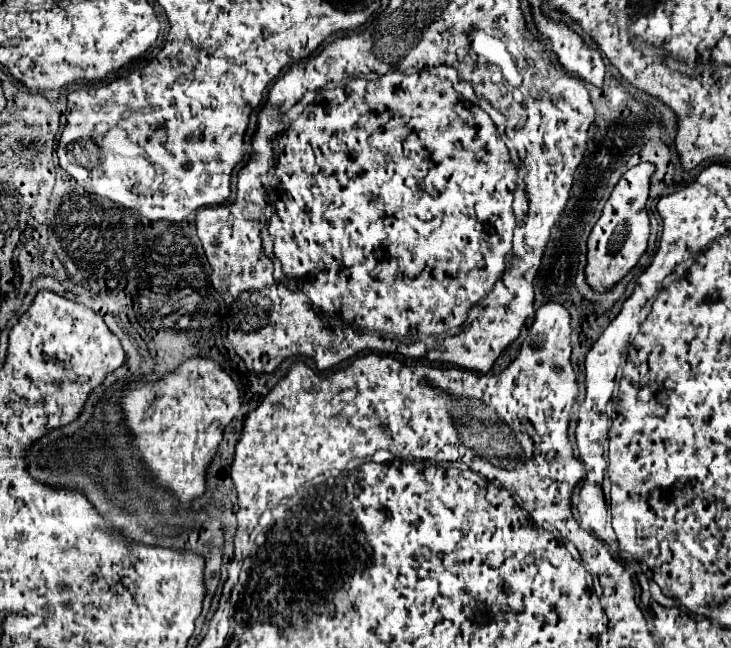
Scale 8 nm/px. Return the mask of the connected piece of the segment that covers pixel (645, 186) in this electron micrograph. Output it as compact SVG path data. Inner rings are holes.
M642 162L630 168L608 198L600 220L596 222L590 238L588 238L588 266L586 278L588 284L596 292L610 290L620 278L624 278L644 254L648 238L650 238L650 218L646 212L646 202L650 194L650 178L656 166L652 162Z

